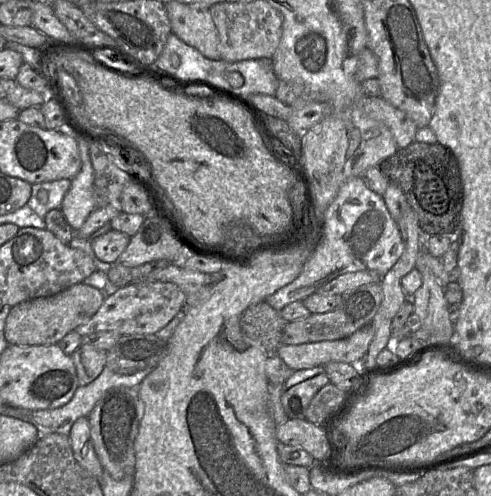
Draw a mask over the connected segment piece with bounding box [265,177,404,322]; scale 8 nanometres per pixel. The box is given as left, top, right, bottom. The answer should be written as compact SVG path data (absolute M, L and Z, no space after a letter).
M360 177L348 179L325 213L323 238L304 265L299 276L266 298L265 302L280 312L286 321L306 318L311 312L303 300L336 277L349 272L369 270L383 277L404 250L399 228L383 197L369 189Z

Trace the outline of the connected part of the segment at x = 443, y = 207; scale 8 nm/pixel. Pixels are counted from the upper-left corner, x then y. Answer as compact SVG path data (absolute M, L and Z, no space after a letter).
M413 142L383 160L378 168L405 194L413 208L425 237L436 234L459 233L460 213L463 204L463 184L456 157L446 146L435 143Z

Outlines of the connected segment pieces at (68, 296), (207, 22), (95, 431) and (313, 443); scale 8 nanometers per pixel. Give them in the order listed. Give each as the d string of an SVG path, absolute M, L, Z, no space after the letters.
M79 283L52 296L19 303L6 318L5 339L8 344L19 346L58 344L69 332L88 322L106 297L101 290Z
M177 1L165 3L171 31L187 45L210 60L221 60L220 41L209 8L193 8Z
M117 387L108 390L87 416L90 437L96 456L113 479L133 477L135 472L134 440L142 416L142 403L137 388Z
M288 419L277 425L276 438L278 443L301 447L316 460L326 457L329 451L322 427L306 419Z

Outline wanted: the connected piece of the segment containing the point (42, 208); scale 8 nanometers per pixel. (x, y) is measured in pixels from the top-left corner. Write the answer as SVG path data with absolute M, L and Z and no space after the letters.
M69 179L31 184L31 196L26 205L44 219L50 210L60 209L70 185L71 180Z

